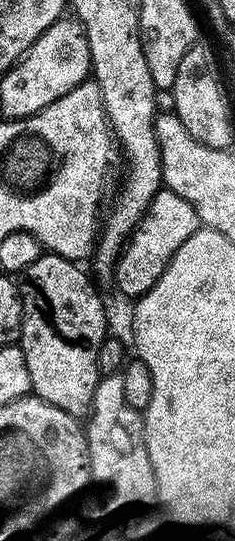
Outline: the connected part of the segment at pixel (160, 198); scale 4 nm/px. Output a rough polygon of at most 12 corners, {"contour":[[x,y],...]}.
{"contour":[[159,189],[114,262],[112,285],[143,297],[196,235],[196,207]]}

